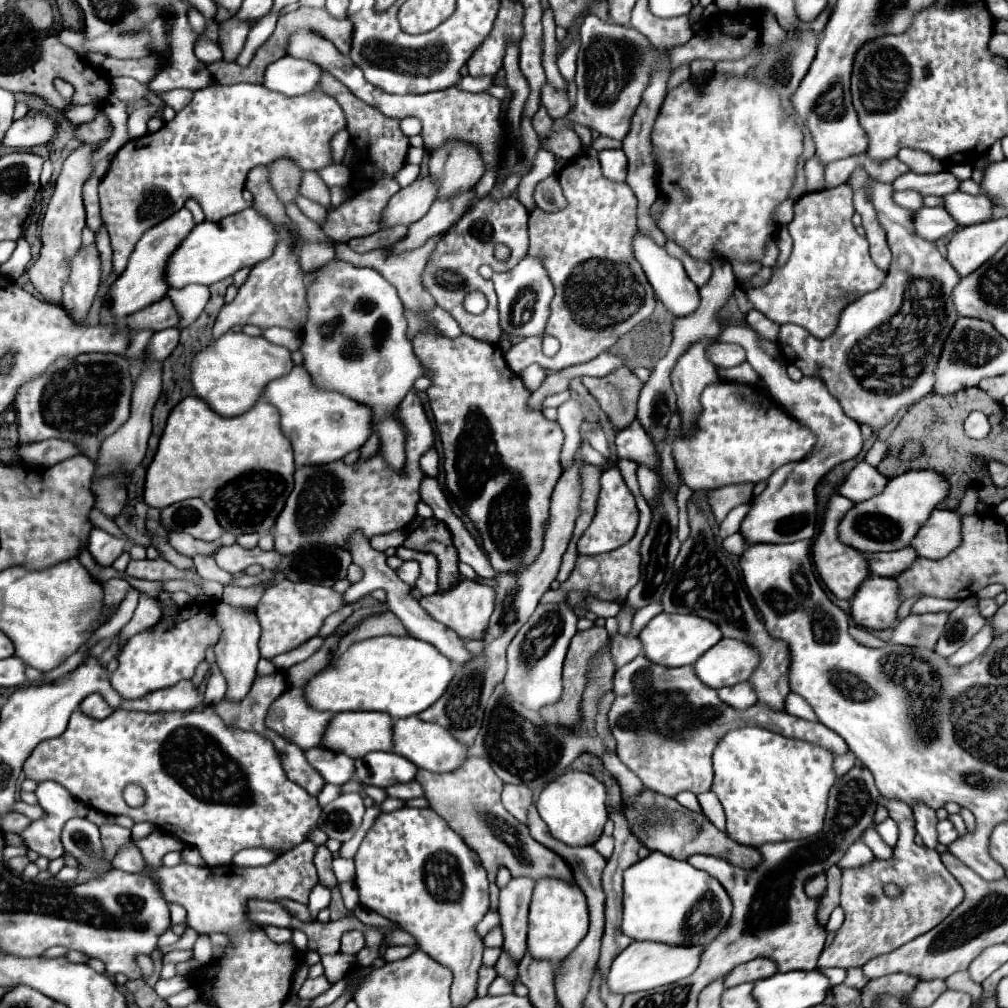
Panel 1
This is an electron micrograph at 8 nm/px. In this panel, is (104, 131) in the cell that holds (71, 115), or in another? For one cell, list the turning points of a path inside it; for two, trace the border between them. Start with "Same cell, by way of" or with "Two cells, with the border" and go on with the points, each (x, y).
Two cells, with the border (76, 126), (78, 126), (78, 124), (83, 124), (92, 121), (100, 113), (101, 109)

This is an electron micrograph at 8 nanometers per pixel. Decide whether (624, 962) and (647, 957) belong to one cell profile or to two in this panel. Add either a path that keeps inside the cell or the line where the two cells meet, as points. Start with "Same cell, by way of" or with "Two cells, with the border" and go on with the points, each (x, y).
Same cell, by way of (636, 960)

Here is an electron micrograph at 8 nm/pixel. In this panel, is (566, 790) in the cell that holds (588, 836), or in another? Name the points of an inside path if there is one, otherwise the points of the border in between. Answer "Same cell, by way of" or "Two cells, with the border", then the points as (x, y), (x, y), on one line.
Same cell, by way of (591, 832)

